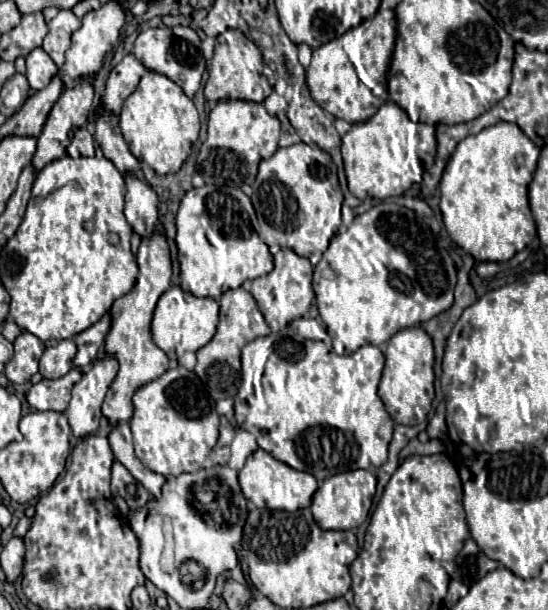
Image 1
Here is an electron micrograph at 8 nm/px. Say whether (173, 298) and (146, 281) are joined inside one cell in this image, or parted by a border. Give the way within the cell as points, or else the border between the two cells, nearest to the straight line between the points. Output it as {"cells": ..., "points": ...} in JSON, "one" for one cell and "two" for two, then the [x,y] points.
{"cells":"two","points":[[168,354],[153,342],[151,322],[153,321],[153,314],[159,298],[174,283]]}

